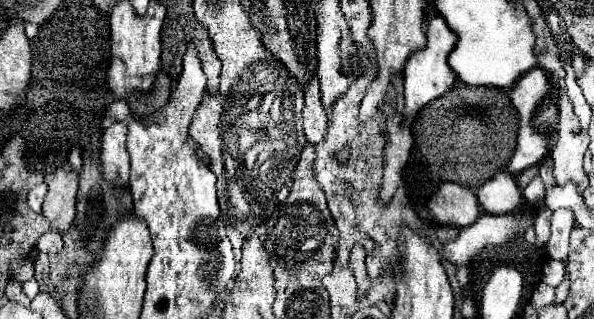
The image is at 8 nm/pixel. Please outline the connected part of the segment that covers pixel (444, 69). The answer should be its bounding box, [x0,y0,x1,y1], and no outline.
[402,17,456,121]

